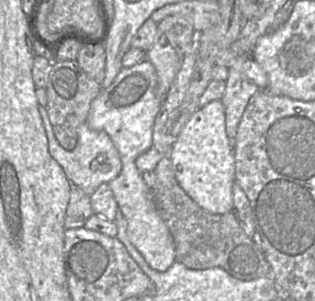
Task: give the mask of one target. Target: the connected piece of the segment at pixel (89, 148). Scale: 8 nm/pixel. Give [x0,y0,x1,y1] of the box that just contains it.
[39,105,122,196]

